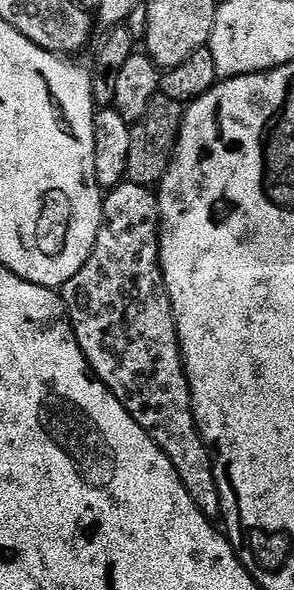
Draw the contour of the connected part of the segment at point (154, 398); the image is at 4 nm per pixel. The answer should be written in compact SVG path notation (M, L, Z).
M128 181L112 188L103 199L101 228L91 249L91 257L87 257L83 269L79 269L79 273L65 283L63 298L73 332L79 341L79 349L85 354L90 371L156 441L171 465L175 465L175 473L179 473L183 489L191 493L191 501L195 501L197 508L213 521L221 515L221 498L211 452L193 419L189 382L177 340L177 323L173 320L169 295L165 292L165 279L161 275L160 217L157 196L150 188Z

